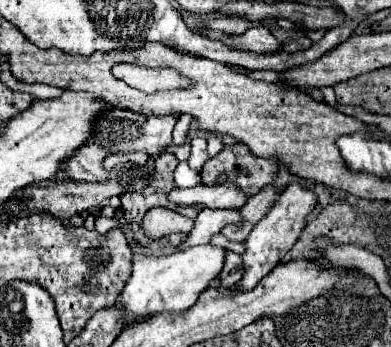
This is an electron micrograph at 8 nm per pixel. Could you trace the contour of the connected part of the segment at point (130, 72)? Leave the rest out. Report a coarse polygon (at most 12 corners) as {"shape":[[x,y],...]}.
{"shape":[[115,65],[115,77],[145,93],[187,87],[175,69]]}

